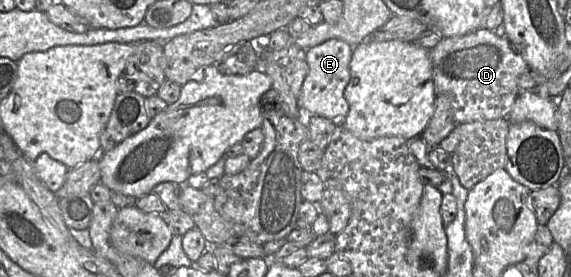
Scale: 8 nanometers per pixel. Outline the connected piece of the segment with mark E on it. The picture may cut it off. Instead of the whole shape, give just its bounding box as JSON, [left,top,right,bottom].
[298,39,353,122]

